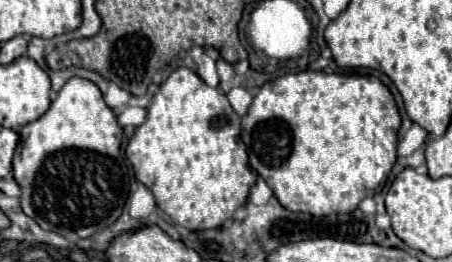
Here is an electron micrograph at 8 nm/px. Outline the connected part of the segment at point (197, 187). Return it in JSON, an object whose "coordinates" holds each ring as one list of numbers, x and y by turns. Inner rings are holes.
{"coordinates":[[178,68,154,94,146,120,136,128,126,146,126,158,134,168,134,176,152,194,158,208,168,214,172,224,188,230,218,228,234,218,234,212,248,200,248,190,256,184,258,174,248,166,248,156,240,140,240,116,230,108,220,88,208,86,194,70]]}

